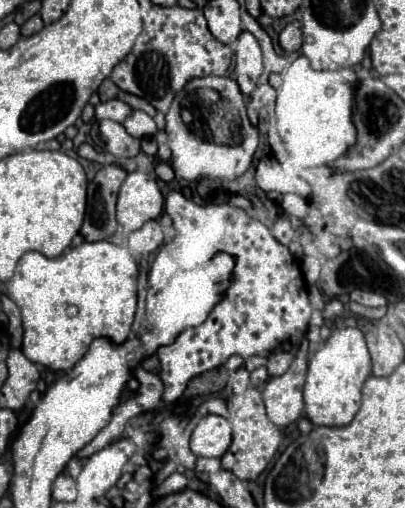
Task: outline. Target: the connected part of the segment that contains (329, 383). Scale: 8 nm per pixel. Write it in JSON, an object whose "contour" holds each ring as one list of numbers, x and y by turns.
{"contour":[[338,329,330,335,328,341,320,343,318,351,312,355,310,363,308,363,308,375,306,375,306,383,304,383,304,403,306,403,306,417,310,419,312,425,316,427,344,427,352,423,352,417,358,413,362,397,360,397,360,389,364,385,364,381,372,375,372,363,370,363,370,355,366,349,366,341,360,329]]}

